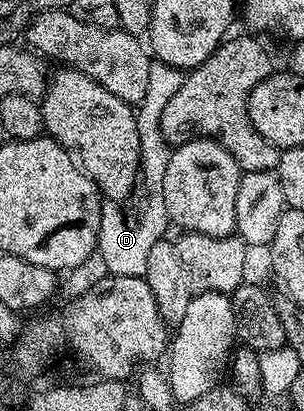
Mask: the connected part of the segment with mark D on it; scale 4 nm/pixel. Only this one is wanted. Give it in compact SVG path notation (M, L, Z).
M152 63L149 74L149 90L145 90L145 98L137 106L135 121L139 131L139 174L137 195L134 197L135 213L126 216L120 205L115 202L104 203L101 210L101 226L99 227L99 242L97 245L98 259L103 259L106 271L112 276L146 277L149 266L149 250L158 240L168 235L169 221L165 210L163 183L165 169L169 166L169 158L173 151L167 143L161 130L161 114L165 114L165 106L177 90L181 90L185 72L182 68L174 68L168 64Z

